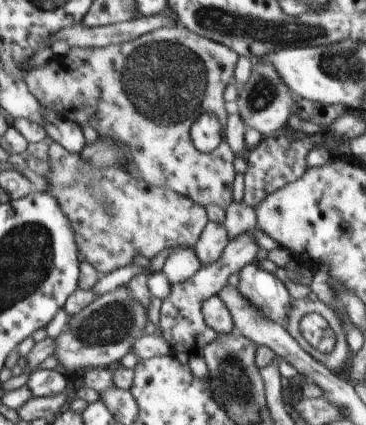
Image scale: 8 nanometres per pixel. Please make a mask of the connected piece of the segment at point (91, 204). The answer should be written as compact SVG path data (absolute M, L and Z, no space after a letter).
M53 141L48 150L50 166L46 179L53 195L62 206L63 213L70 218L71 229L74 229L75 241L79 246L79 257L98 269L101 277L113 271L133 265L136 255L152 259L164 249L177 246L194 247L202 232L209 223L206 208L189 197L179 195L173 189L149 185L143 179L137 179L123 171L119 166L107 166L93 169L74 169L71 172L71 155L59 142Z

